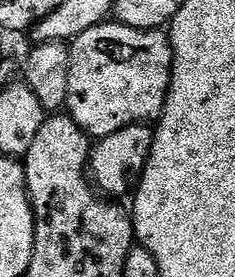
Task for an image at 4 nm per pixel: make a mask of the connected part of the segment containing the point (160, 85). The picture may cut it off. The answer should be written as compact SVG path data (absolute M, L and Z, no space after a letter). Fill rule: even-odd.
M106 22L75 37L69 44L69 57L71 58L71 78L67 78L67 102L65 103L65 108L67 109L68 116L71 117L90 138L110 136L132 124L156 121L158 117L160 117L162 110L165 109L167 94L169 93L169 84L173 81L173 44L169 41L169 37L164 31L154 30L144 32L143 30L135 30L131 26L123 26L116 22Z

